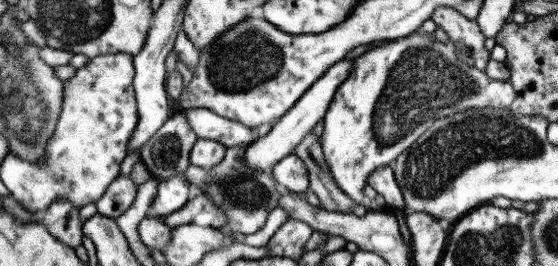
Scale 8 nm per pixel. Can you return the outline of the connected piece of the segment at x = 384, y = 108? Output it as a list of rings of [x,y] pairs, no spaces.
[[[422,31],[381,41],[354,58],[347,78],[337,87],[322,118],[320,149],[338,187],[357,204],[365,204],[362,188],[370,172],[390,166],[435,120],[468,108],[508,108],[513,99],[514,90],[508,81],[487,78],[484,71],[473,68],[470,61],[457,54],[451,42],[440,43]]]

